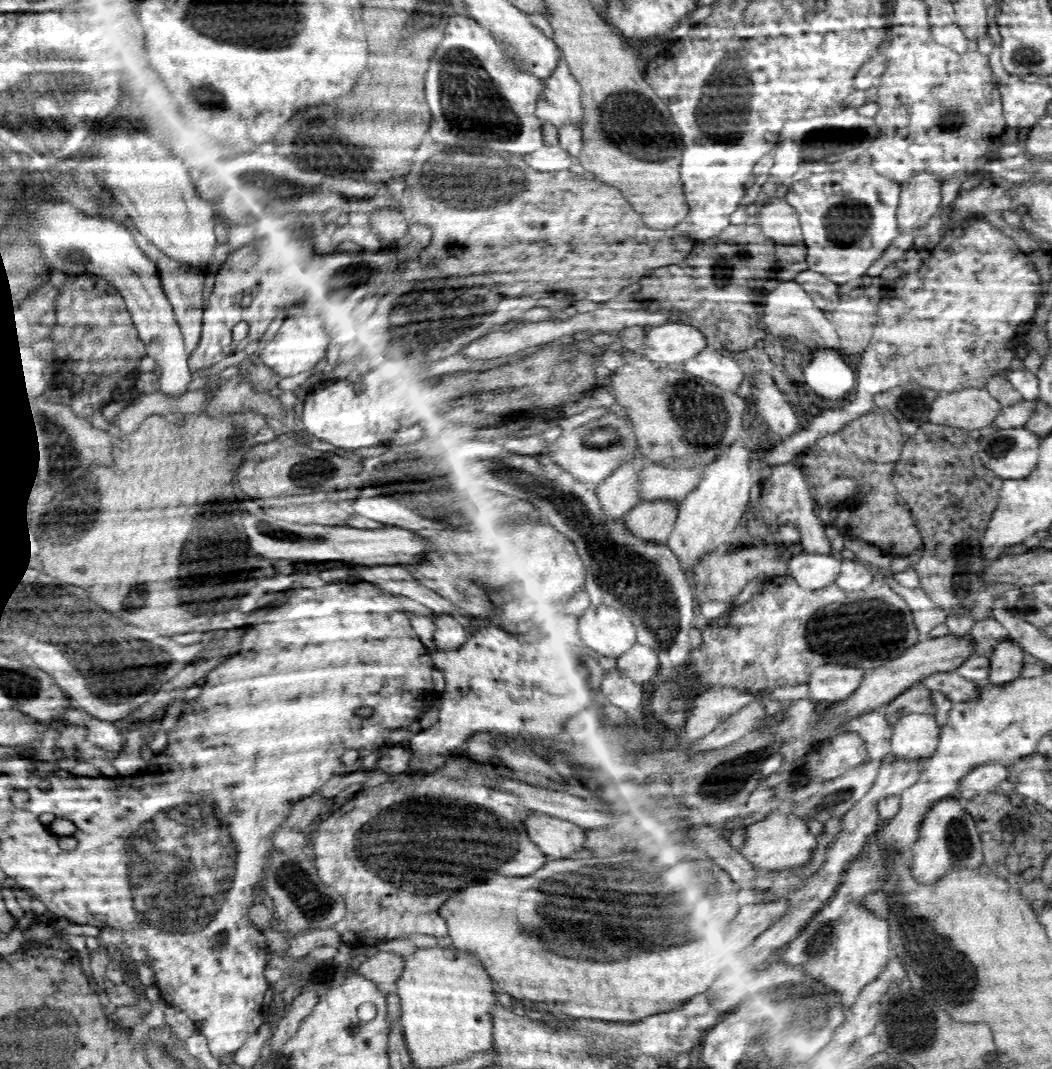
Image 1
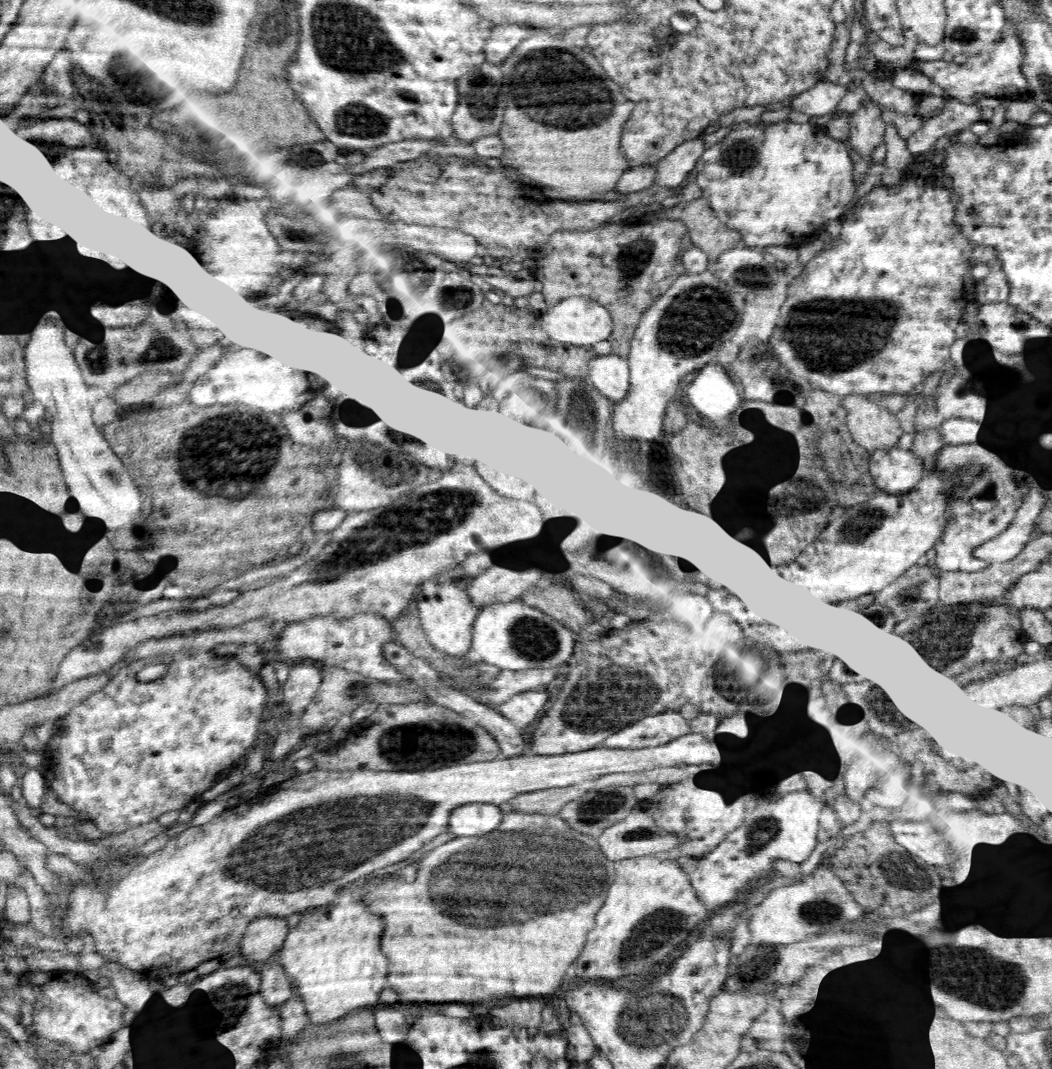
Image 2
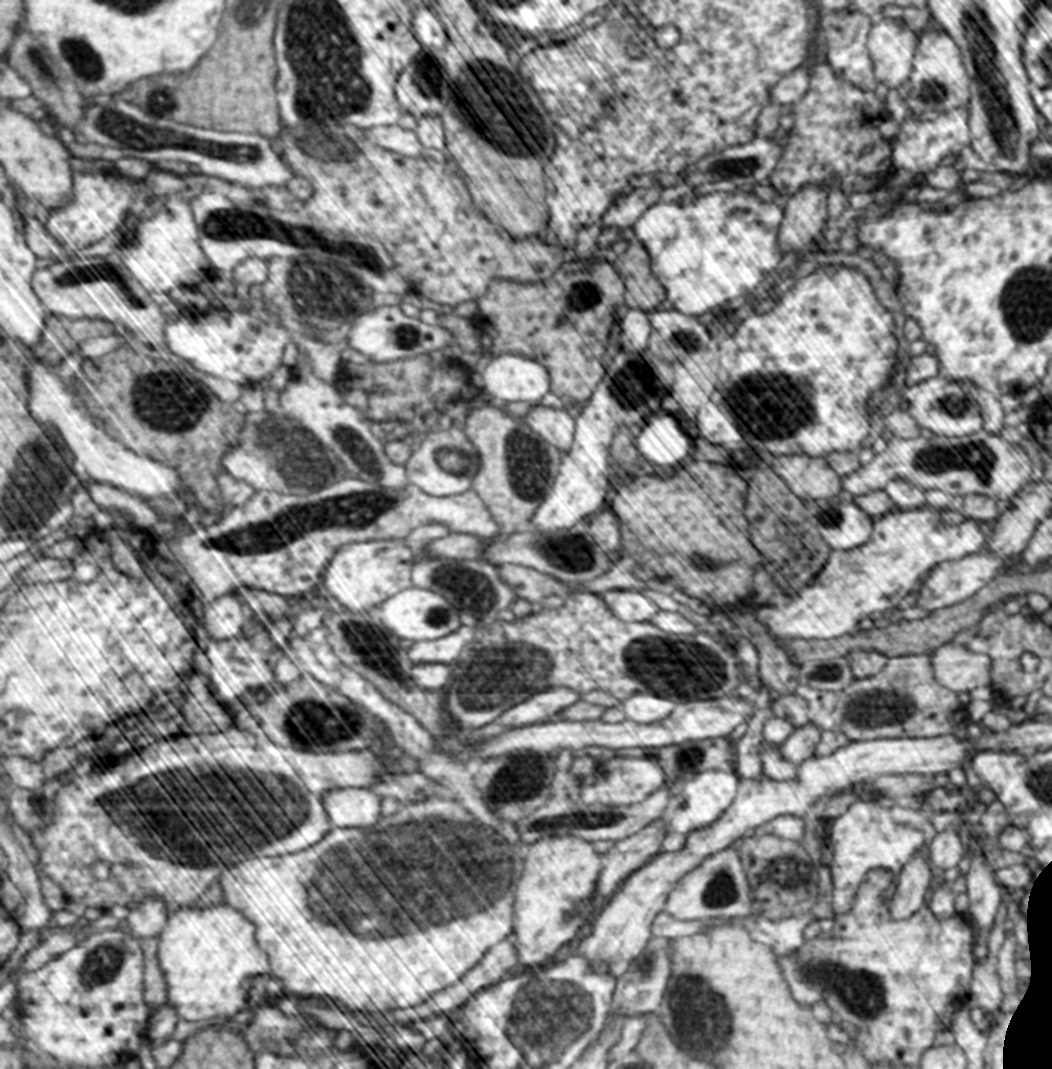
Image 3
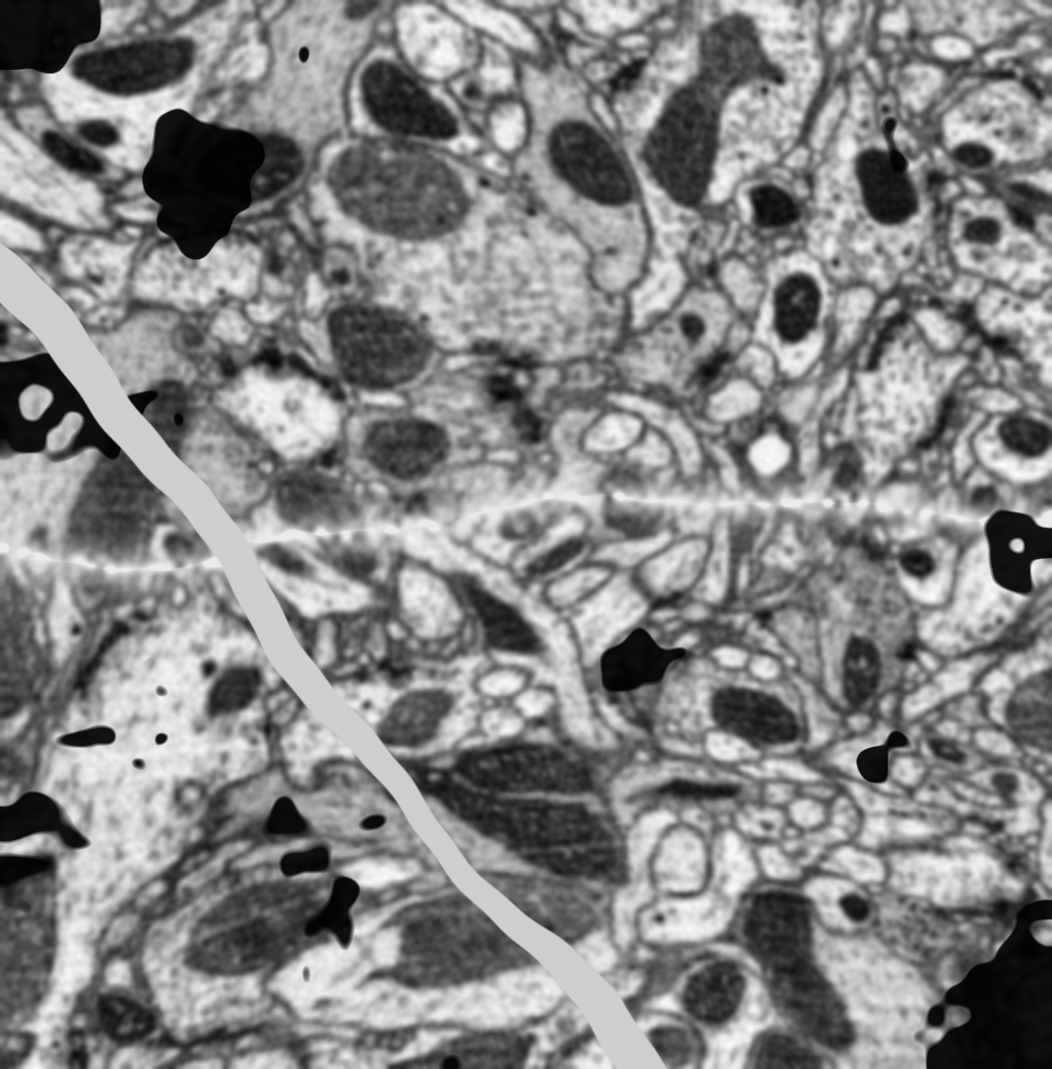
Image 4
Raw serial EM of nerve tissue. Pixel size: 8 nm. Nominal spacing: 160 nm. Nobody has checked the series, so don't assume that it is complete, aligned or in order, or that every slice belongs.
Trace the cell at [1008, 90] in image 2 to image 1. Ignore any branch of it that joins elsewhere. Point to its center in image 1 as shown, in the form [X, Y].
[1024, 102]

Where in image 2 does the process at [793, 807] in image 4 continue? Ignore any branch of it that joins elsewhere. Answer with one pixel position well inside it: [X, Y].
[786, 831]

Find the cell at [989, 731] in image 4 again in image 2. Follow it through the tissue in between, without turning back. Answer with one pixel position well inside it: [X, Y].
[1041, 588]

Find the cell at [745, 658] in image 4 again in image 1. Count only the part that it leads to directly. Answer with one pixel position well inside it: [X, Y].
[815, 572]

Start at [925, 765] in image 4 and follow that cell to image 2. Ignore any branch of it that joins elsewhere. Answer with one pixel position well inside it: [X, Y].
[859, 778]

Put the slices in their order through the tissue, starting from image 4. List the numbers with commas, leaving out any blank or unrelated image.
4, 1, 3, 2

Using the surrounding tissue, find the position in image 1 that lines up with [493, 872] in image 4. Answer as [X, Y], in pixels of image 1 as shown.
[614, 865]

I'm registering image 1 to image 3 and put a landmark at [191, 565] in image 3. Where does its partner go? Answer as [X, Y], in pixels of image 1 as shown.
[393, 601]

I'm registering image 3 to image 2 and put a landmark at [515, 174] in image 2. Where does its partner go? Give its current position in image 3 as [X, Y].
[452, 187]

